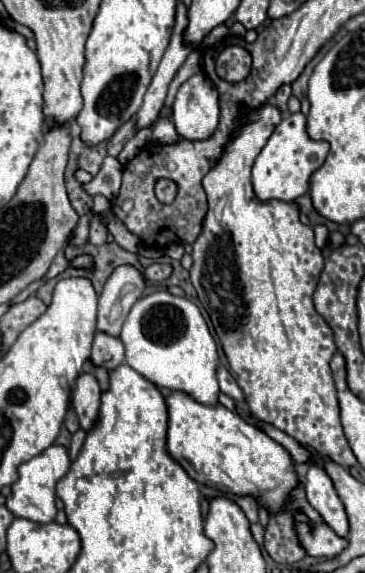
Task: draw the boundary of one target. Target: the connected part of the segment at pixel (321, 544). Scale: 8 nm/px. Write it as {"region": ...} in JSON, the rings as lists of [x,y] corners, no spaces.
{"region":[[[295,523],[295,531],[301,545],[313,557],[337,557],[341,547],[347,547],[347,539],[339,537],[329,525],[309,527],[307,523]]]}

